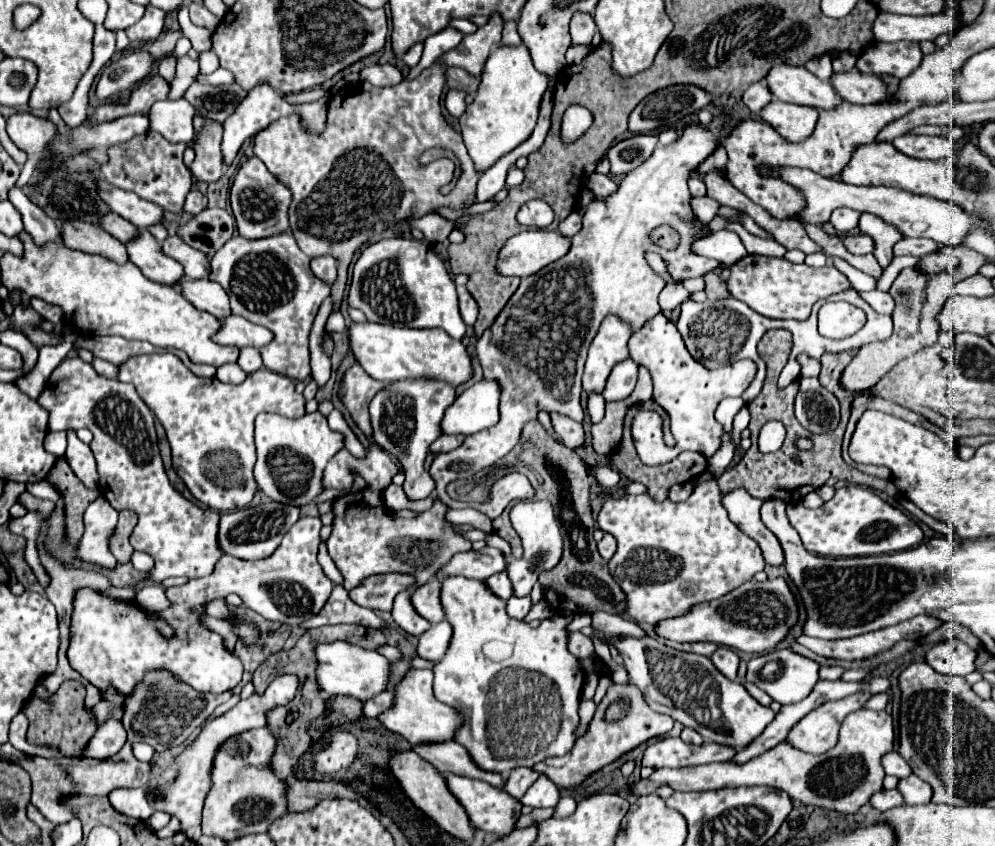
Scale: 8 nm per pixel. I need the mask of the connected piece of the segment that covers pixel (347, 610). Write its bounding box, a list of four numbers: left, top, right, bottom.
[299,586,388,630]

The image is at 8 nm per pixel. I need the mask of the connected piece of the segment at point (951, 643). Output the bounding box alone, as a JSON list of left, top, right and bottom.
[926,638,976,676]

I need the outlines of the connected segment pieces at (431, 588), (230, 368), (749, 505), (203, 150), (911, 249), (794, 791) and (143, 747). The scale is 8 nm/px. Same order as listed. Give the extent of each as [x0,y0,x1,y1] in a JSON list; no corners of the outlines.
[[412,580,446,624],[216,362,247,384],[722,490,784,566],[190,120,222,182],[894,238,940,258],[634,708,894,814],[134,742,154,762]]

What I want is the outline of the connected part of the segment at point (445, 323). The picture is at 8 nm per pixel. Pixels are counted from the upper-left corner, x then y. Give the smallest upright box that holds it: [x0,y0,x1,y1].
[348,238,466,340]

